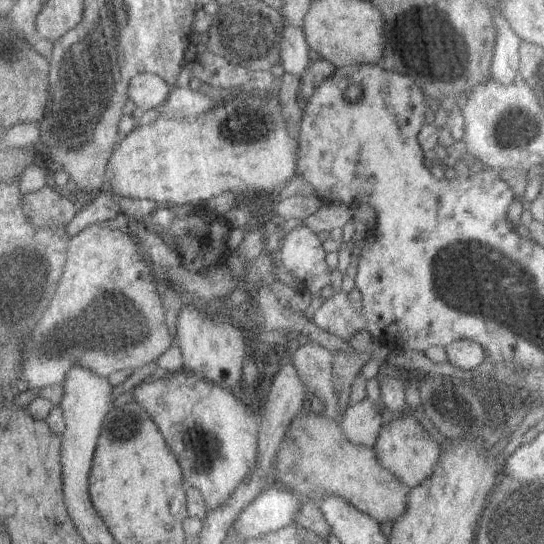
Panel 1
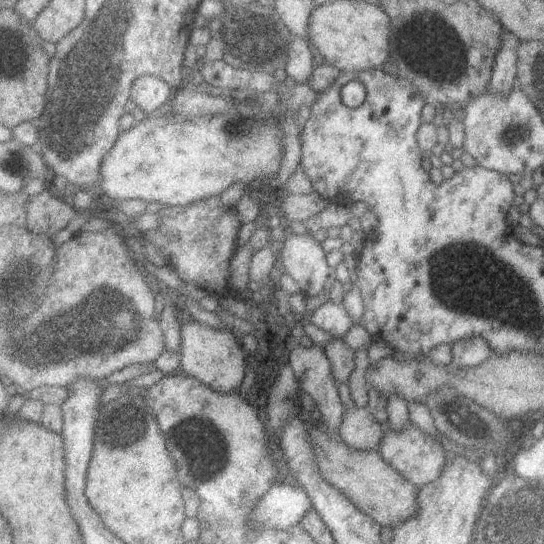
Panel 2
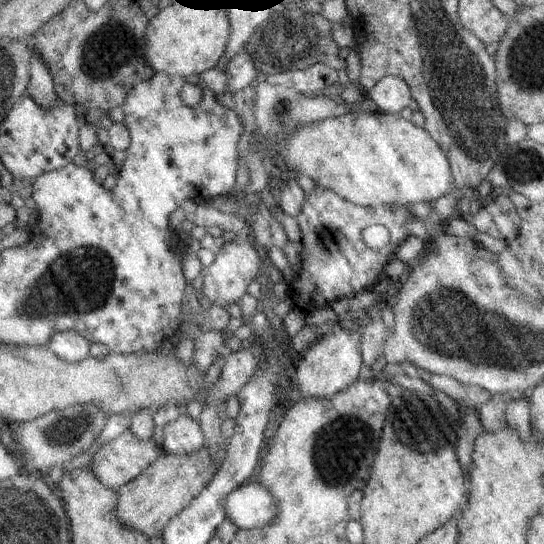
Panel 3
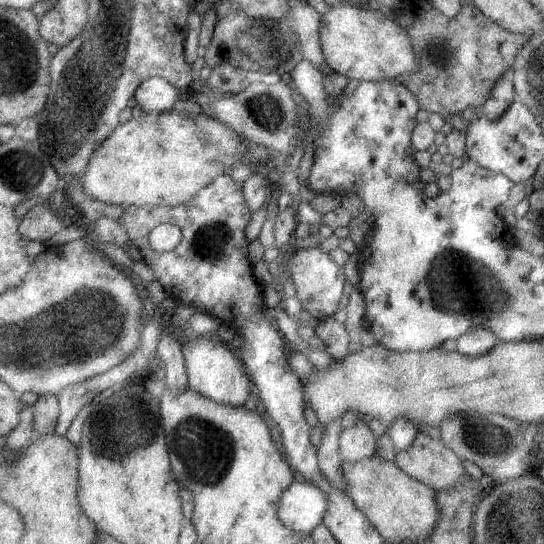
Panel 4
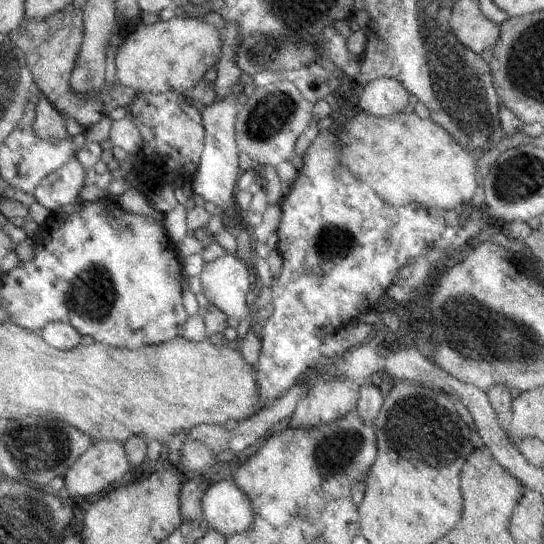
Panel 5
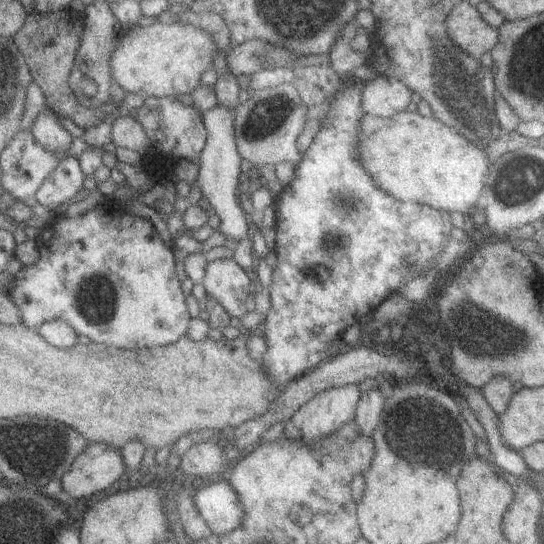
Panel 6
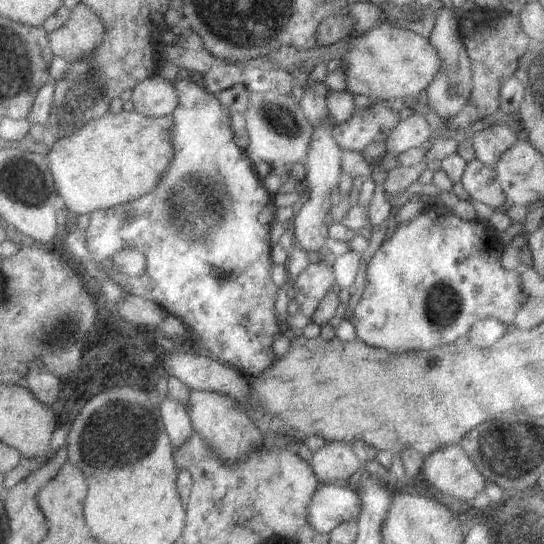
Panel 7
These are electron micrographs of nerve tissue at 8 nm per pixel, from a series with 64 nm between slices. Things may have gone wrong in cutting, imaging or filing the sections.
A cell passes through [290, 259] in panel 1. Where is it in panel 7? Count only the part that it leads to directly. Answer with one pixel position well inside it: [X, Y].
[319, 278]

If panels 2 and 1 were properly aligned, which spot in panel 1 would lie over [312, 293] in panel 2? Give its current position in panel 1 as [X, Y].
[312, 293]

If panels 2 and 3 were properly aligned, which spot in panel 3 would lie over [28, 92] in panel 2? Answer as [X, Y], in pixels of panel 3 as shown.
[515, 92]

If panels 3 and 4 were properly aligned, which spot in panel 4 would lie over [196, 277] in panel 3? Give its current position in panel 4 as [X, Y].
[347, 277]

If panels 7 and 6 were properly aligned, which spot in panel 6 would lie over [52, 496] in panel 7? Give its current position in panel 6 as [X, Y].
[491, 496]

